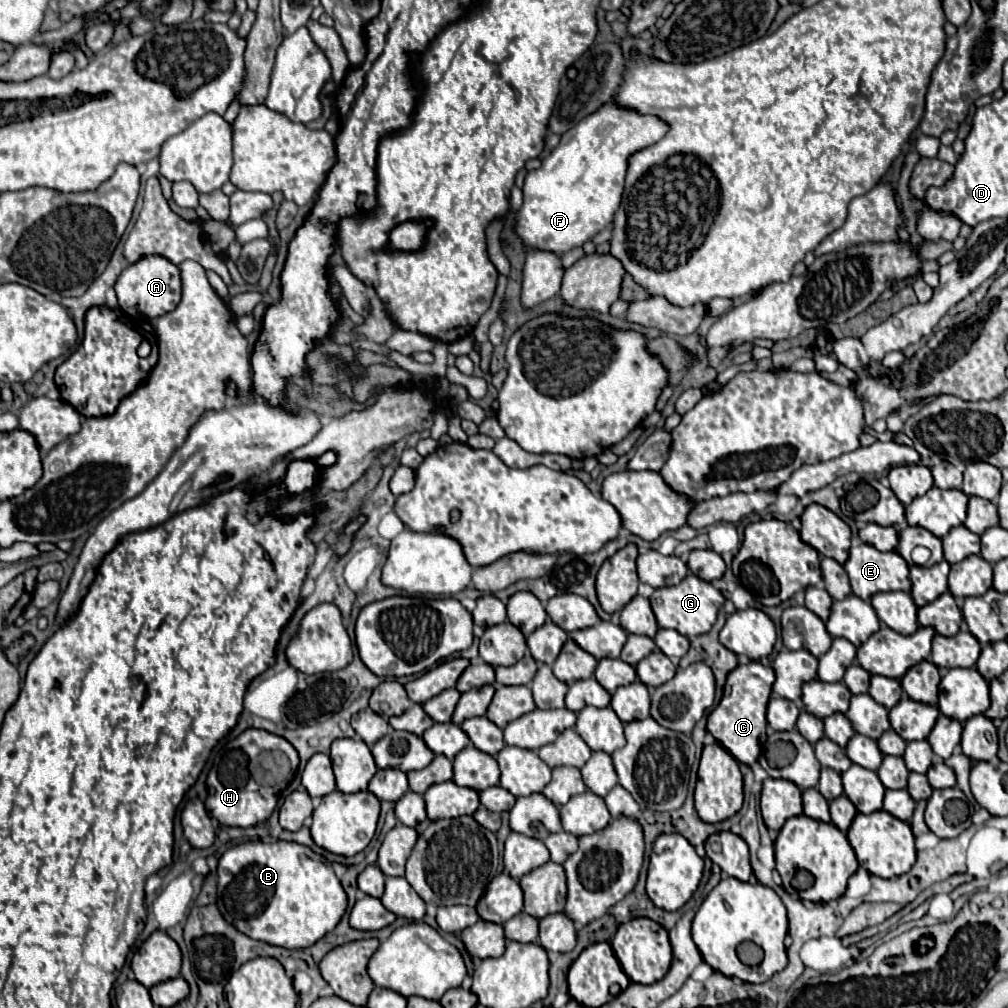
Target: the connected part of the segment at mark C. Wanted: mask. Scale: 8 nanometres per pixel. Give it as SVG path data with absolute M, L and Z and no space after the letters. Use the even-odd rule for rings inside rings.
M751 661L747 665L737 665L725 683L723 697L719 705L707 717L707 731L721 743L739 763L753 765L761 755L761 747L765 743L765 709L771 695L771 685L775 681L775 673L771 667L765 667L759 661Z

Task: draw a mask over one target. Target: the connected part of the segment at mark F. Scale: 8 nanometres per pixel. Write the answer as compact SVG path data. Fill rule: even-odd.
M605 103L605 107L597 111L597 115L589 115L589 119L577 123L573 131L567 131L561 137L559 145L549 153L549 157L543 159L541 169L529 171L525 177L523 205L515 213L515 235L523 241L523 247L563 255L569 249L581 247L583 243L591 241L611 223L615 211L619 209L629 155L657 143L665 133L667 127L665 123L661 123L661 119L651 115L637 115L635 111L625 111L615 103Z

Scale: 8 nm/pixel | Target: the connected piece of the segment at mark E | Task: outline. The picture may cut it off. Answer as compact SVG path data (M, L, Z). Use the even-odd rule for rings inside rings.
M867 543L851 547L849 559L845 561L845 571L849 575L849 583L851 583L853 593L857 597L861 597L863 601L871 601L871 597L881 591L909 591L909 587L911 587L909 565L905 563L905 559L901 555L897 555L895 551L883 553Z

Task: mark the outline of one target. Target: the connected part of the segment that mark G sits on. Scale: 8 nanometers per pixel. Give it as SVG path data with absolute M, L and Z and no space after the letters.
M689 573L679 585L655 589L653 595L649 597L649 601L651 601L651 609L653 609L655 617L657 617L659 627L675 629L685 637L697 637L697 635L709 633L711 625L717 619L719 609L725 603L725 597L711 583L705 583L703 579L697 579L697 575Z

